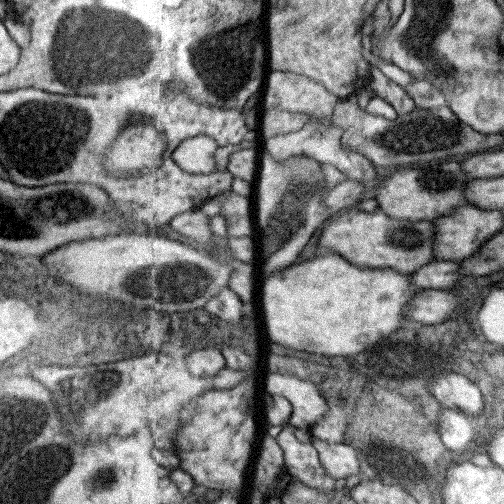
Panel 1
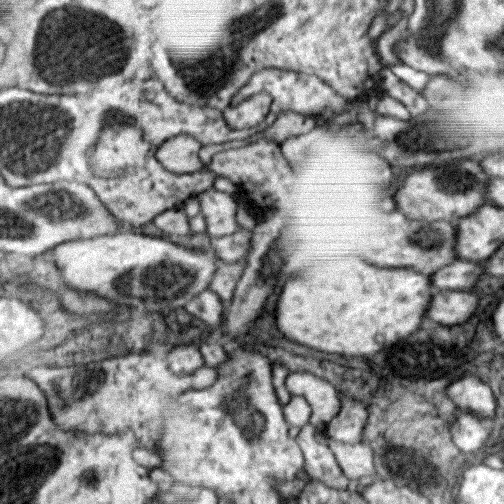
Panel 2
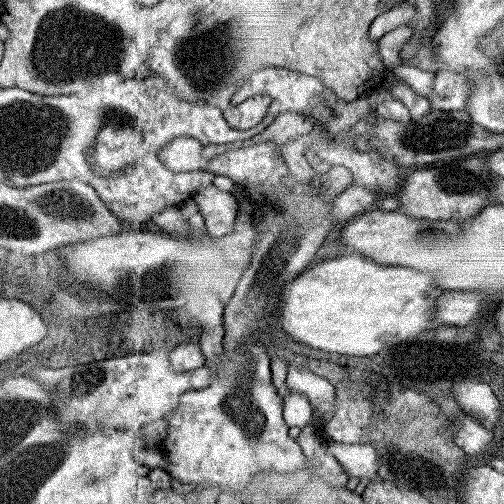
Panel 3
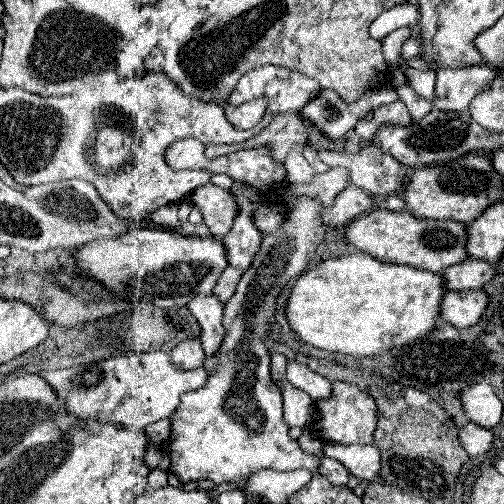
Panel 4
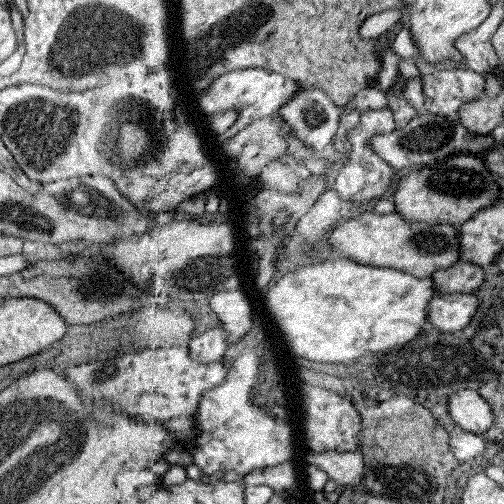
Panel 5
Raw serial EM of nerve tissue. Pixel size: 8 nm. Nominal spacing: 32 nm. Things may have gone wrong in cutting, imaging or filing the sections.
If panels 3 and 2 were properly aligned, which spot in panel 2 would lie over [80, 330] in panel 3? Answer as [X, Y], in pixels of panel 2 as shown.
[80, 330]

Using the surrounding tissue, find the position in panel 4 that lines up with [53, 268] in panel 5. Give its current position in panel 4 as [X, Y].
[37, 272]

